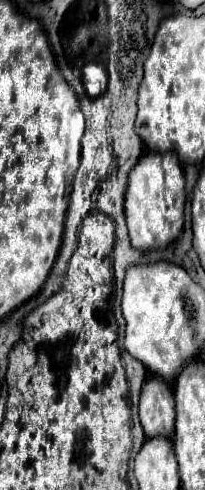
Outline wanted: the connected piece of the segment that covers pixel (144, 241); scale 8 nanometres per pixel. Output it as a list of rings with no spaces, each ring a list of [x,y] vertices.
[[[173,152],[167,154],[145,154],[139,158],[135,168],[129,172],[125,192],[125,220],[129,230],[131,246],[137,250],[157,250],[171,244],[183,228],[185,208],[185,178],[181,162]]]

